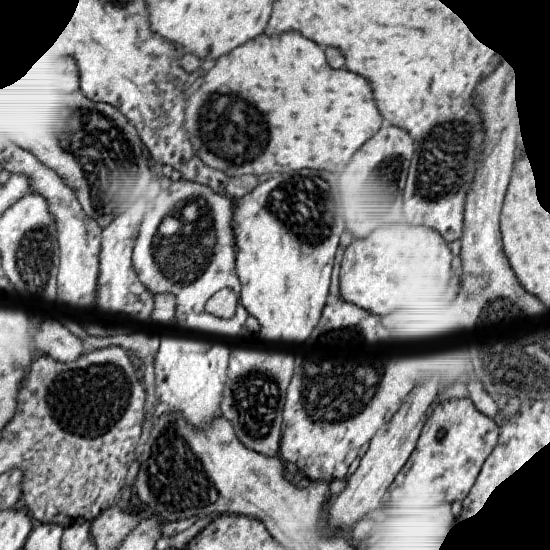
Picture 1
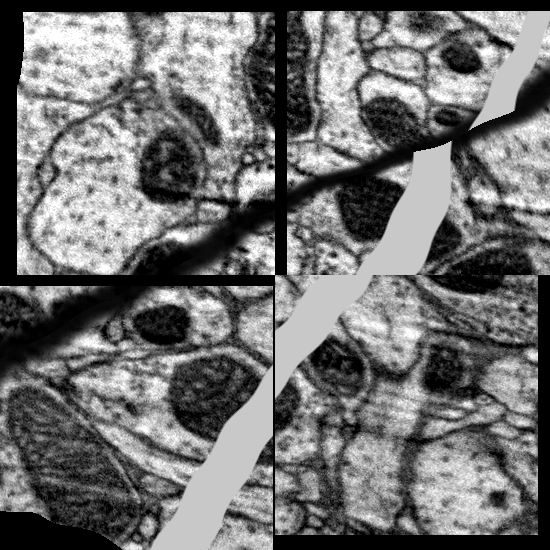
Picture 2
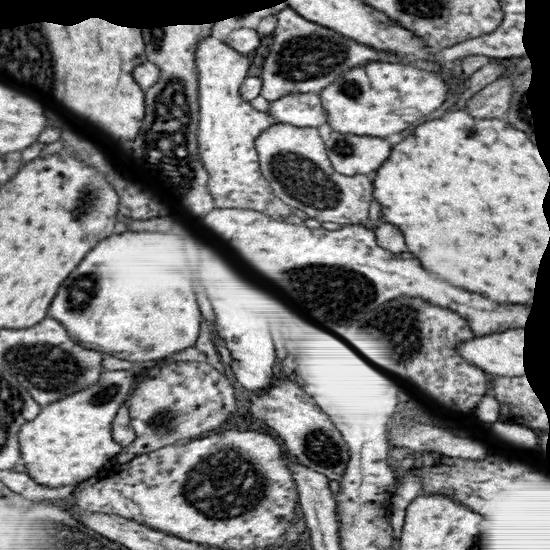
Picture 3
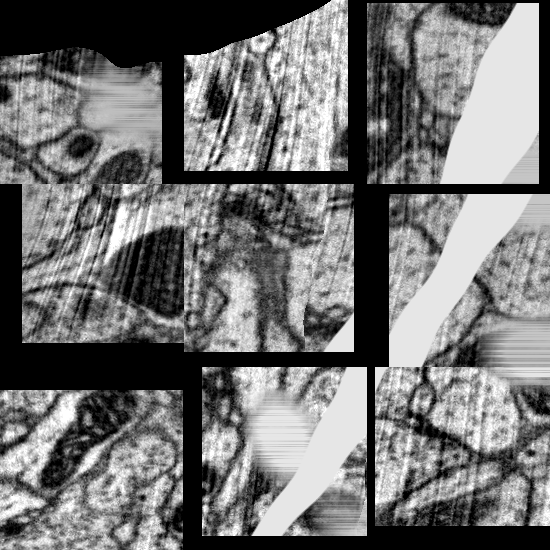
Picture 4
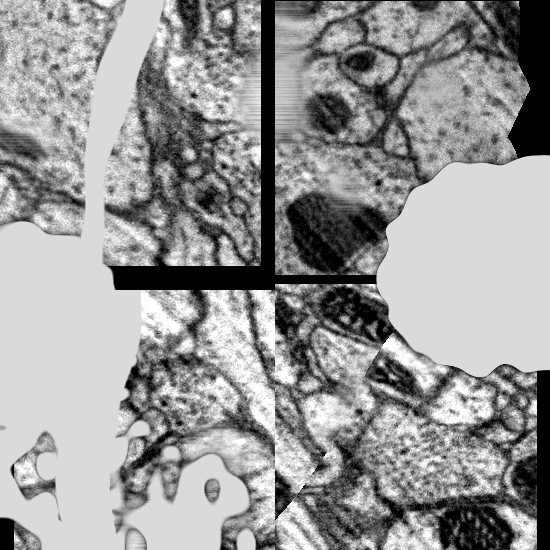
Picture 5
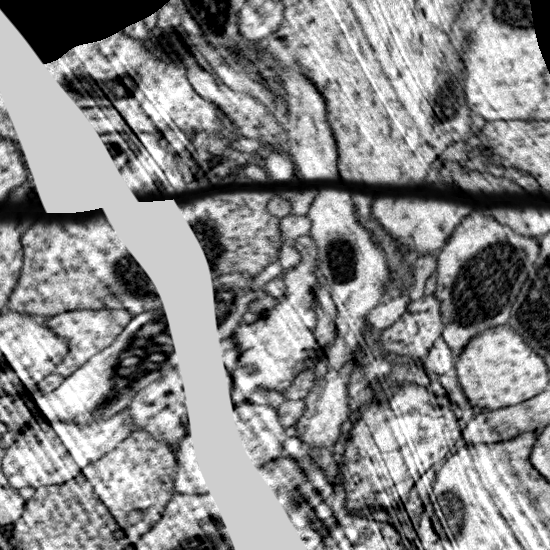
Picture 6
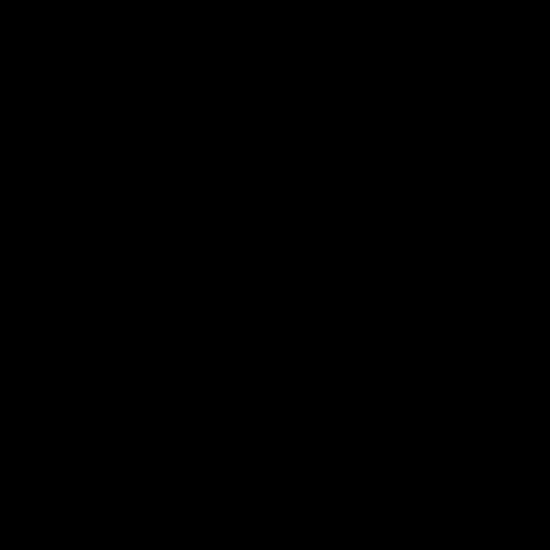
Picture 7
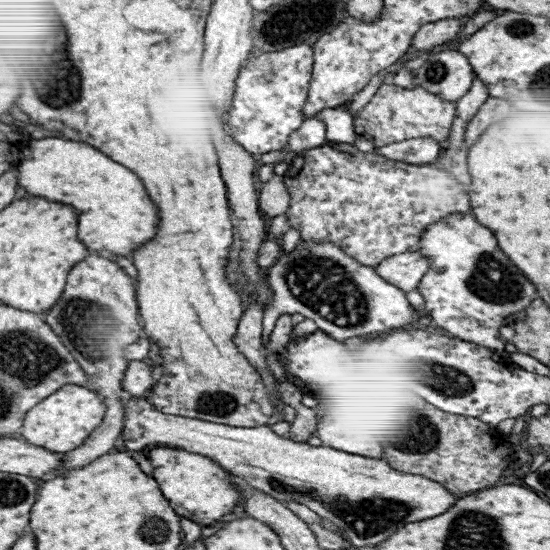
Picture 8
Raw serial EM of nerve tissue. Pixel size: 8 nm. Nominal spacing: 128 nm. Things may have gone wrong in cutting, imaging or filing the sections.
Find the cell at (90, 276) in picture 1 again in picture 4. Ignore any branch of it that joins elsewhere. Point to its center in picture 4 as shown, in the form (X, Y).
(196, 116)

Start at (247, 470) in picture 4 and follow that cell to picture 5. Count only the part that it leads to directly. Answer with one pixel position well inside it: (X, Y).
(278, 397)

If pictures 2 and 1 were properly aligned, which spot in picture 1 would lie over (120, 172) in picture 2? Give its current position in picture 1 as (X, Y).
(278, 103)

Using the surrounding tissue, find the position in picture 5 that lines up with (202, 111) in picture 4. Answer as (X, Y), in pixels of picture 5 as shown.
(207, 57)

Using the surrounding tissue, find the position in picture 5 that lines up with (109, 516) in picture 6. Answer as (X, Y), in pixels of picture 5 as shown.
(409, 474)

